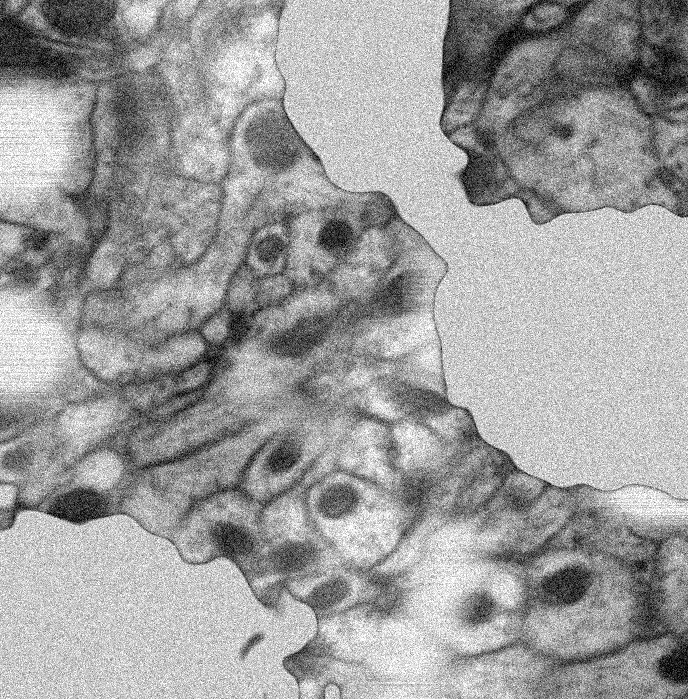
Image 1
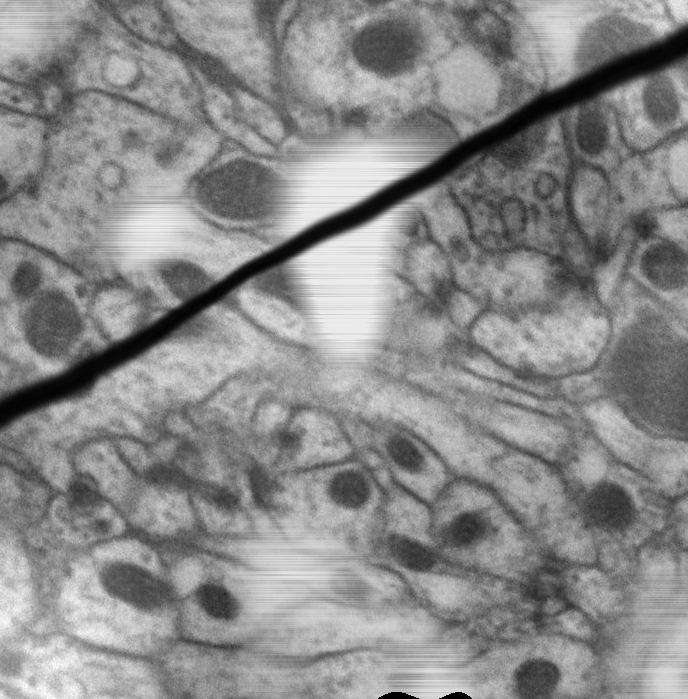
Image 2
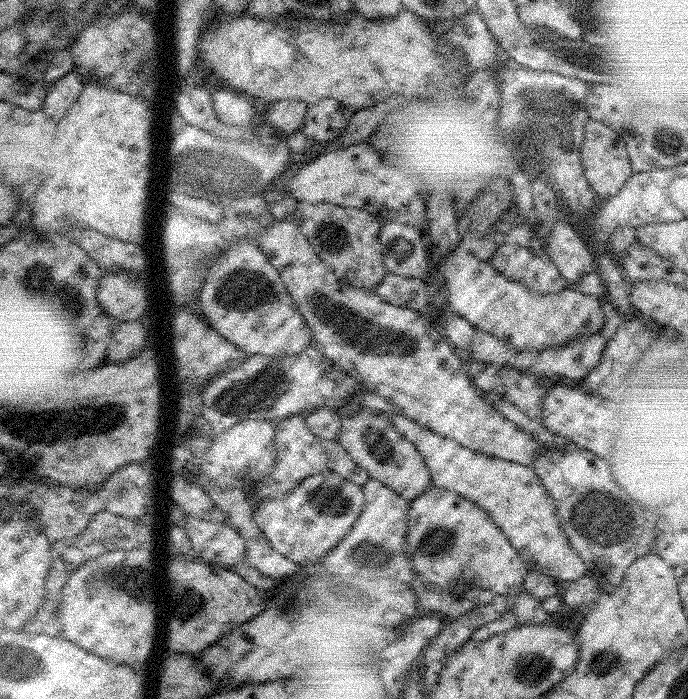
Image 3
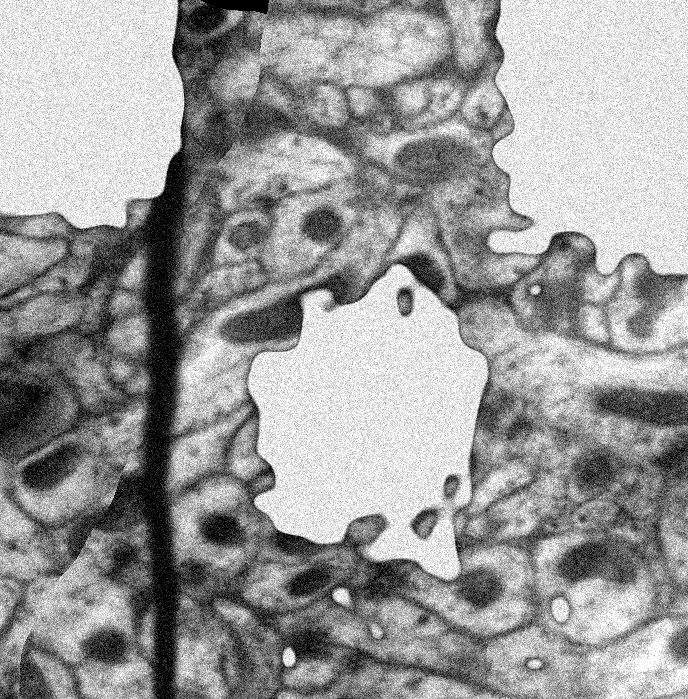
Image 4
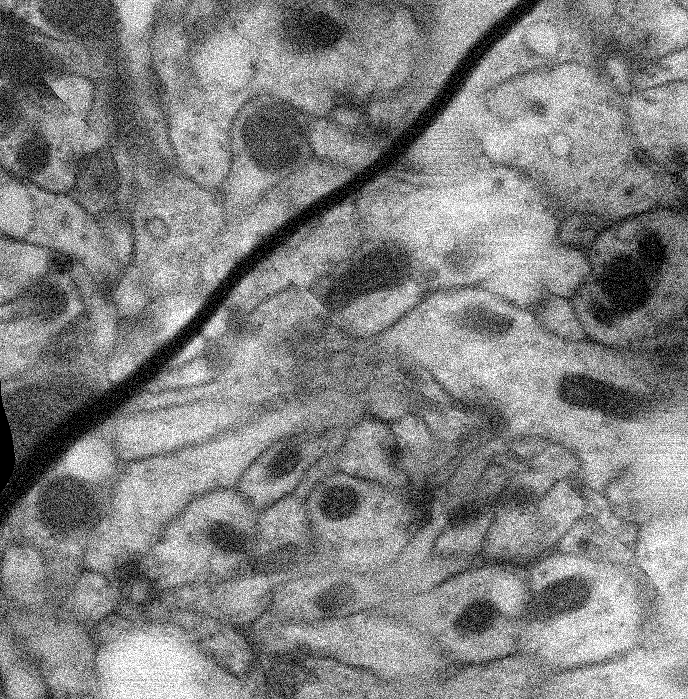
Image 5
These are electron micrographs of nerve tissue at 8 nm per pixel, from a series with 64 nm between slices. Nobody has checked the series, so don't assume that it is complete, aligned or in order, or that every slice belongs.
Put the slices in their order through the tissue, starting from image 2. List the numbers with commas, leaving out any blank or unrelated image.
2, 5, 1, 3, 4

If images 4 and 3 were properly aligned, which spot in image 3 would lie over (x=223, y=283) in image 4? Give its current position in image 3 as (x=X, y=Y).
(x=417, y=298)

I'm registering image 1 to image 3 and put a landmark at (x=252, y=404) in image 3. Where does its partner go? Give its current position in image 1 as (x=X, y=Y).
(x=410, y=406)

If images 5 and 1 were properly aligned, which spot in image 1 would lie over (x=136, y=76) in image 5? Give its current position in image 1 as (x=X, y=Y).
(x=139, y=78)

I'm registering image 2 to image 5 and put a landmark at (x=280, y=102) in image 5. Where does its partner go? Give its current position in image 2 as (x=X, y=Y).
(x=413, y=121)

